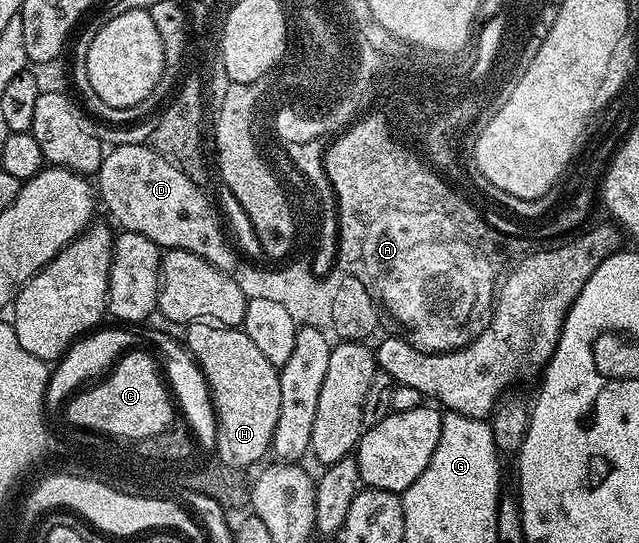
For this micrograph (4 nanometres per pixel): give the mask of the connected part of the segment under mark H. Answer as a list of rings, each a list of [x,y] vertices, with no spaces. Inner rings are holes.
[[[207,320],[199,322],[187,323],[186,330],[188,330],[188,342],[186,341],[186,349],[193,358],[196,359],[196,365],[200,367],[204,378],[208,381],[208,393],[212,396],[212,407],[216,409],[216,445],[214,447],[215,456],[221,463],[231,468],[237,466],[252,466],[255,462],[263,463],[266,455],[272,449],[272,437],[274,436],[274,424],[278,424],[278,404],[280,403],[280,375],[277,367],[270,364],[270,360],[266,360],[266,356],[262,356],[262,352],[254,345],[254,340],[250,340],[250,336],[246,336],[243,329],[229,328],[219,324],[213,324]]]

